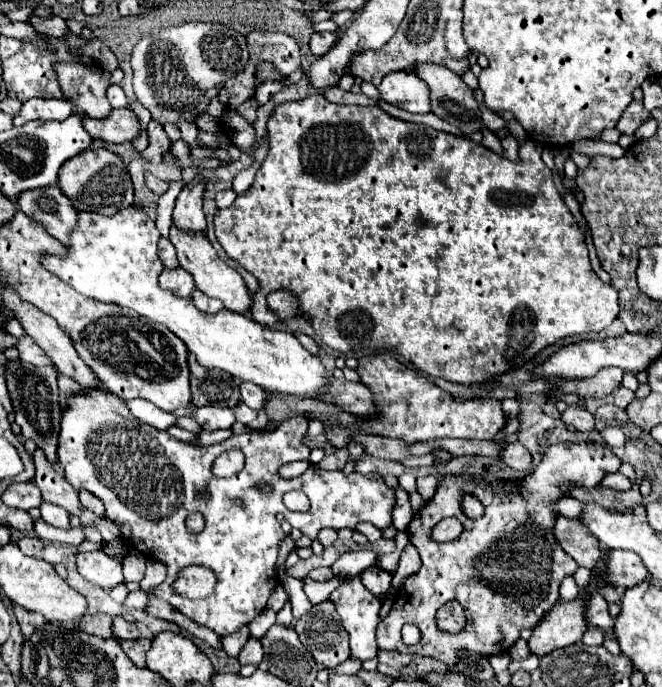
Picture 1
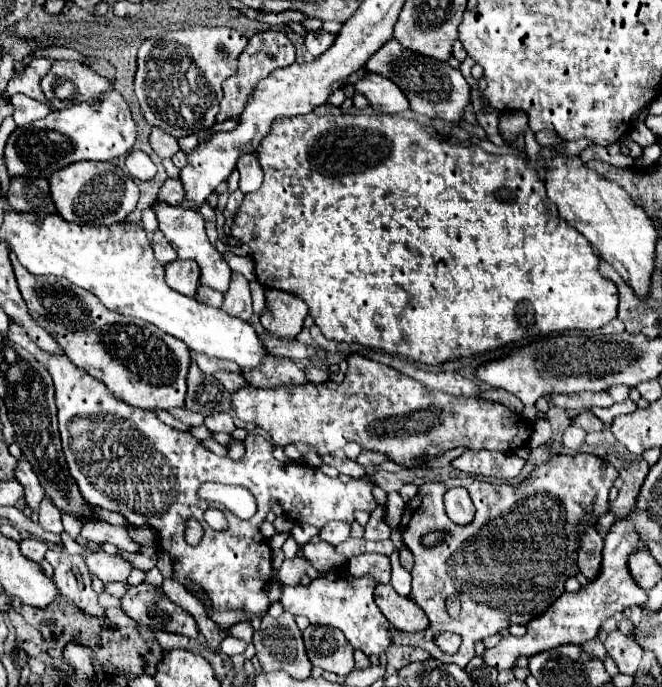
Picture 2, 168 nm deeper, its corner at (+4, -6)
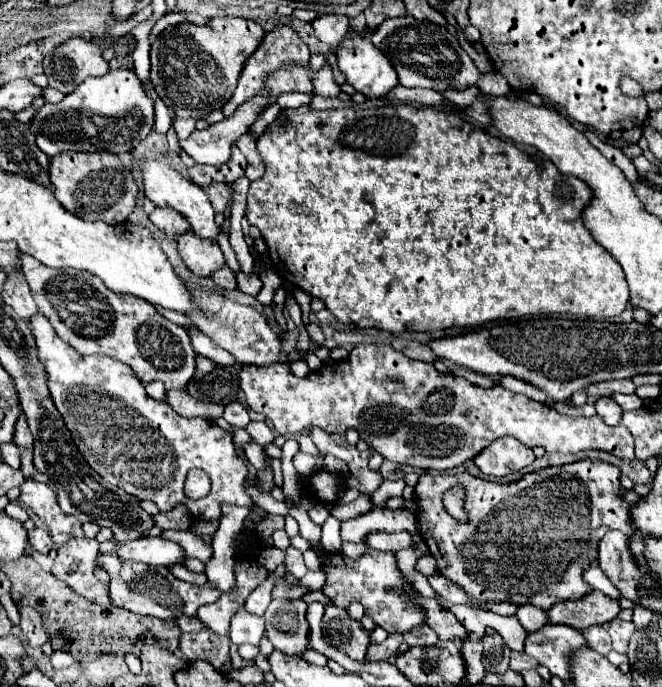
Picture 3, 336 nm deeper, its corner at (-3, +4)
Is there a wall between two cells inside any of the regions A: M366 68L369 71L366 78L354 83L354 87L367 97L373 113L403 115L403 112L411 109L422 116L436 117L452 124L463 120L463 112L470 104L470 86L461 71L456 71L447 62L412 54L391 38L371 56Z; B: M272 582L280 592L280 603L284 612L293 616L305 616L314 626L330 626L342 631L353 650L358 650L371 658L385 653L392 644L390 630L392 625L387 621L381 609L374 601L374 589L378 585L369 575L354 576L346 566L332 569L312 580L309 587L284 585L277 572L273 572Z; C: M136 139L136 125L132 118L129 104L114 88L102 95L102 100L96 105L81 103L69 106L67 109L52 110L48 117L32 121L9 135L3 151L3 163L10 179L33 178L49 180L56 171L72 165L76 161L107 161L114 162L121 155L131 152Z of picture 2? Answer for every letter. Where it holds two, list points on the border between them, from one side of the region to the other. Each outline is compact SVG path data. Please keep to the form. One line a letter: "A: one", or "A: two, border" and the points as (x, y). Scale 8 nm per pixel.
A: two, border (369, 72), (377, 72), (392, 80), (404, 92), (410, 108)
B: one
C: one

